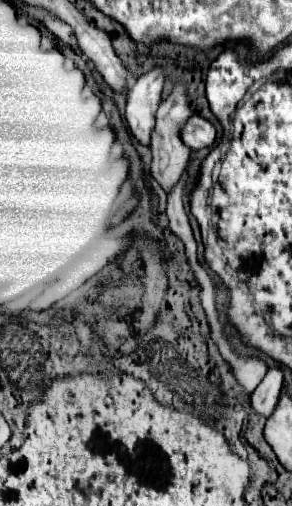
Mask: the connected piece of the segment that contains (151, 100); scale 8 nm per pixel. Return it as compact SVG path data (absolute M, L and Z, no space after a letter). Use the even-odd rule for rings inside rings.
M156 67L150 73L136 79L134 87L128 91L126 99L128 129L142 145L150 143L156 107L160 105L162 85L164 85L164 75L160 67Z

